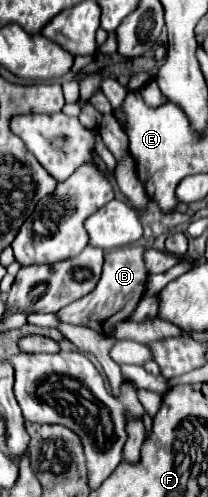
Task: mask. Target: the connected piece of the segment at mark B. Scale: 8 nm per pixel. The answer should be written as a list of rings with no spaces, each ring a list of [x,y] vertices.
[[[123,246],[123,248],[107,252],[105,264],[103,264],[103,276],[101,276],[99,284],[95,286],[95,290],[83,298],[75,300],[73,304],[61,308],[59,312],[55,312],[59,322],[87,326],[103,336],[109,336],[117,322],[129,320],[133,316],[133,312],[137,310],[137,304],[145,292],[147,270],[145,270],[143,252],[145,252],[143,246]]]

